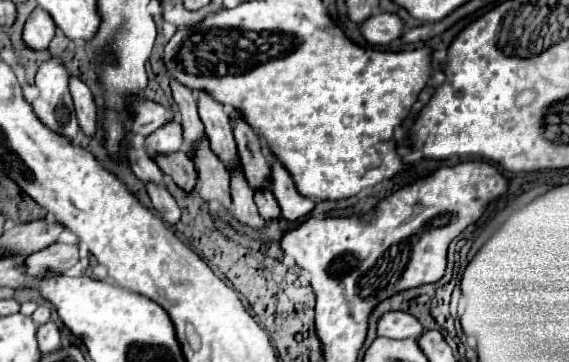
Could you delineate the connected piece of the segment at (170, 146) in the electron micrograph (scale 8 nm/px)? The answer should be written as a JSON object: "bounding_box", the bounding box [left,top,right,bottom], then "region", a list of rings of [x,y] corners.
{"bounding_box":[146,120,182,154],"region":[[[170,120],[166,126],[162,126],[162,130],[154,130],[154,134],[146,138],[146,150],[156,154],[170,154],[180,150],[182,142],[182,124],[178,120]]]}

